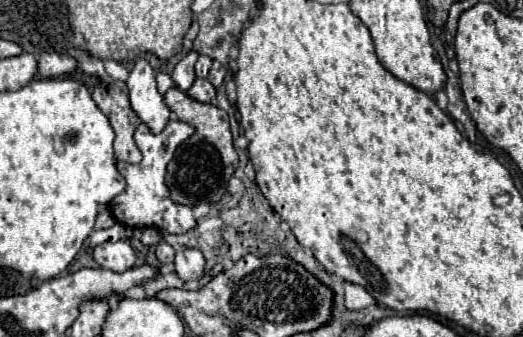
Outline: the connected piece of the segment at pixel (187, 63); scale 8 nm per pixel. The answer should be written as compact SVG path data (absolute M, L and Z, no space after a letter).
M191 51L189 55L185 55L185 57L175 65L175 69L173 69L173 73L171 73L171 79L175 81L175 85L177 85L181 91L187 91L187 89L193 85L193 81L195 81L193 65L195 65L197 57L199 57L199 55L197 55L195 51Z

